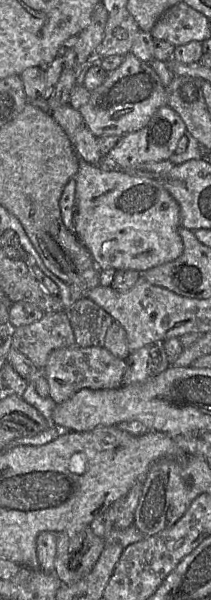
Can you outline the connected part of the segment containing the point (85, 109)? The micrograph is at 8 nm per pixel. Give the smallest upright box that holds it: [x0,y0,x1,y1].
[79,52,166,138]

